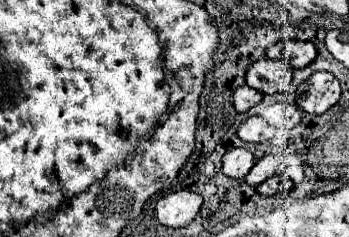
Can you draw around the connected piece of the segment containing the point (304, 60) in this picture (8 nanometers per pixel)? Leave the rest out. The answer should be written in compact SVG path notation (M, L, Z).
M285 38L277 42L269 54L269 58L281 58L287 60L293 68L305 68L317 58L317 48L313 42L303 42L303 40L291 40Z

